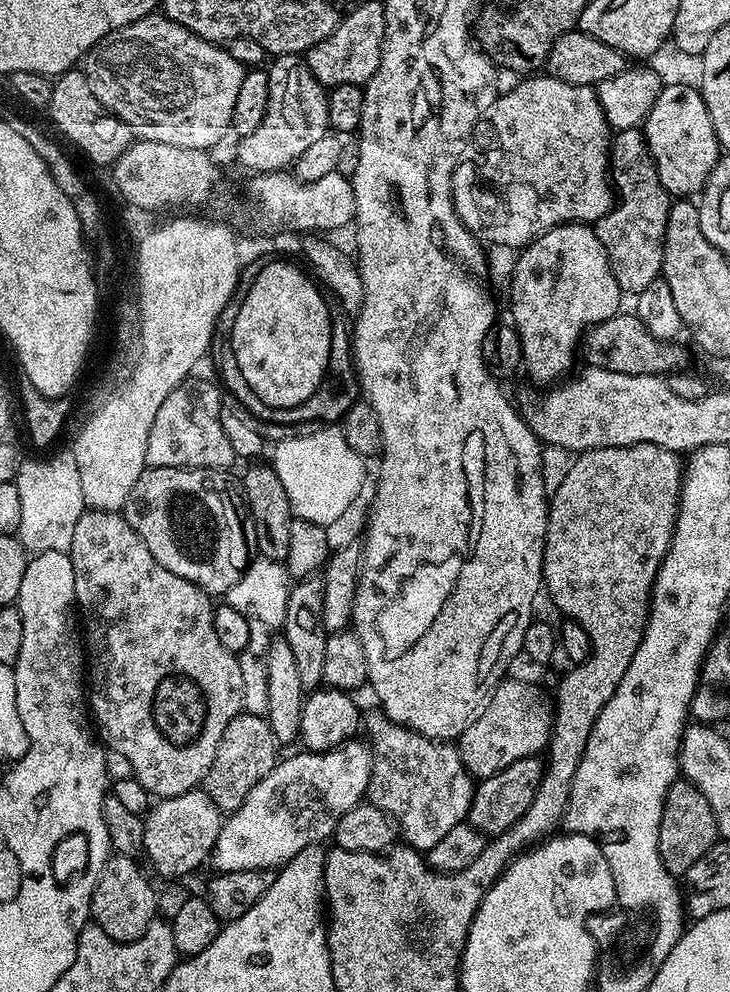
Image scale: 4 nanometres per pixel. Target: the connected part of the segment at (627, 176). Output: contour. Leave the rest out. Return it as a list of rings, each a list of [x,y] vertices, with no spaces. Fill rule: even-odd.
[[[639,127],[619,129],[611,137],[608,150],[610,180],[614,185],[612,209],[594,227],[608,255],[614,278],[621,293],[646,290],[664,267],[664,234],[672,200],[658,178],[654,158]]]

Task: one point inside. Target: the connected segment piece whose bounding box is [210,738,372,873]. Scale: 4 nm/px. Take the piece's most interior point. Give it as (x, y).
(298, 804)

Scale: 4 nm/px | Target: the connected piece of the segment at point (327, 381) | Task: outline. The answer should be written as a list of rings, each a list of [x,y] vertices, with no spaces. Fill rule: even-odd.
[[[339,306],[329,307],[330,314],[330,358],[328,359],[328,371],[324,374],[324,381],[302,402],[293,408],[275,408],[266,406],[262,398],[250,390],[246,383],[246,378],[242,378],[242,370],[238,370],[238,362],[230,350],[224,350],[220,356],[220,376],[224,379],[223,387],[227,395],[236,400],[241,409],[245,408],[249,417],[257,416],[260,420],[265,420],[268,424],[308,424],[311,420],[320,422],[340,422],[343,421],[344,415],[361,399],[360,379],[356,377],[356,362],[352,358],[352,330],[350,327],[349,313],[345,312]],[[228,387],[228,391],[227,388]]]

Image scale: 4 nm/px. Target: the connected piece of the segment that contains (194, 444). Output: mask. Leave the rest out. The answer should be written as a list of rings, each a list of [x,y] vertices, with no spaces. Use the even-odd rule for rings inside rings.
[[[196,379],[185,380],[171,392],[166,402],[162,402],[162,406],[158,406],[158,414],[154,414],[154,426],[150,426],[150,438],[146,442],[147,467],[228,470],[232,463],[237,463],[220,421],[221,389],[216,389],[208,380]]]

